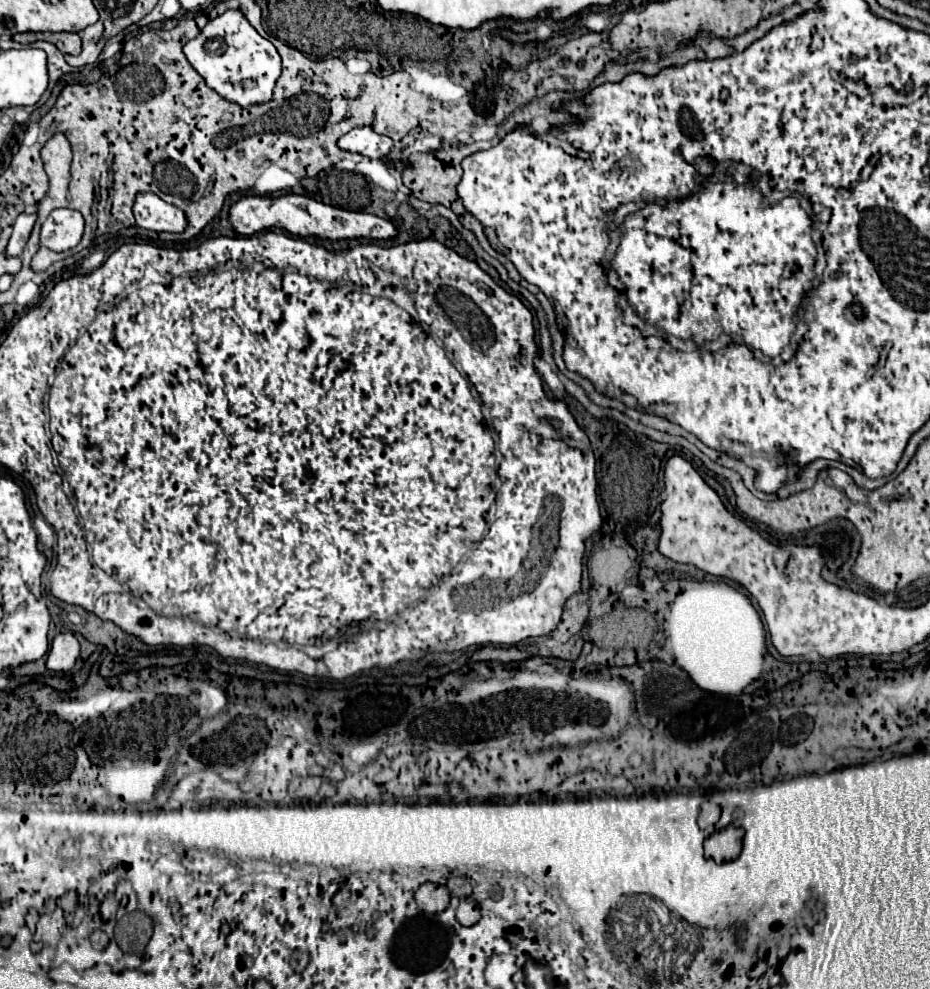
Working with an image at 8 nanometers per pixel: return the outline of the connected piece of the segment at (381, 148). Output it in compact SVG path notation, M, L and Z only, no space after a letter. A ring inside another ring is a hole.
M359 127L359 129L353 129L347 135L343 135L337 141L337 145L345 151L357 151L369 159L381 159L389 153L393 143L389 137L373 133L371 127Z

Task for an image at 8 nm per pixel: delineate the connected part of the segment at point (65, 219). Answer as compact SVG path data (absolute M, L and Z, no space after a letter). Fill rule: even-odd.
M55 209L41 227L41 245L51 251L73 249L83 235L83 215L75 209Z

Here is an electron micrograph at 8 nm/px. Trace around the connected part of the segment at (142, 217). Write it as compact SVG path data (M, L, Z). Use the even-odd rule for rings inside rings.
M139 193L133 205L133 215L137 225L151 231L171 231L183 233L189 225L185 211L175 205L165 203L153 193Z

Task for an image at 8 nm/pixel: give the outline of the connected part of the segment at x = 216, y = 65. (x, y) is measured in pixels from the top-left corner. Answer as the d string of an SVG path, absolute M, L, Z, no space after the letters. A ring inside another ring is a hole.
M227 11L209 21L205 29L183 47L183 53L213 91L241 107L271 101L275 81L281 75L281 57L277 49L249 25L241 11Z

